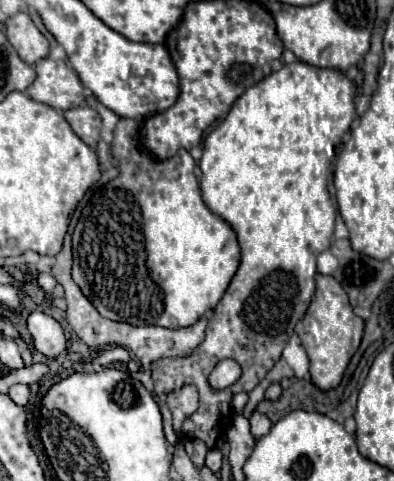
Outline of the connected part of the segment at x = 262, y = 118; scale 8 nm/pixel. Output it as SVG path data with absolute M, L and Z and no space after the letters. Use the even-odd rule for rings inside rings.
M296 60L290 66L272 72L236 98L228 116L204 140L204 156L200 160L202 198L206 206L226 220L238 234L242 260L226 294L208 320L204 342L186 358L160 358L152 362L156 392L174 392L184 384L194 384L200 392L198 412L182 426L182 434L188 438L198 438L208 446L214 446L228 426L232 396L238 392L250 392L272 370L292 338L296 322L308 310L314 294L316 258L322 250L330 248L335 229L336 209L330 202L326 172L336 146L356 116L354 98L356 86L340 70L316 68ZM224 358L232 358L242 366L242 378L230 388L216 392L208 388L208 372L212 372L212 368Z

